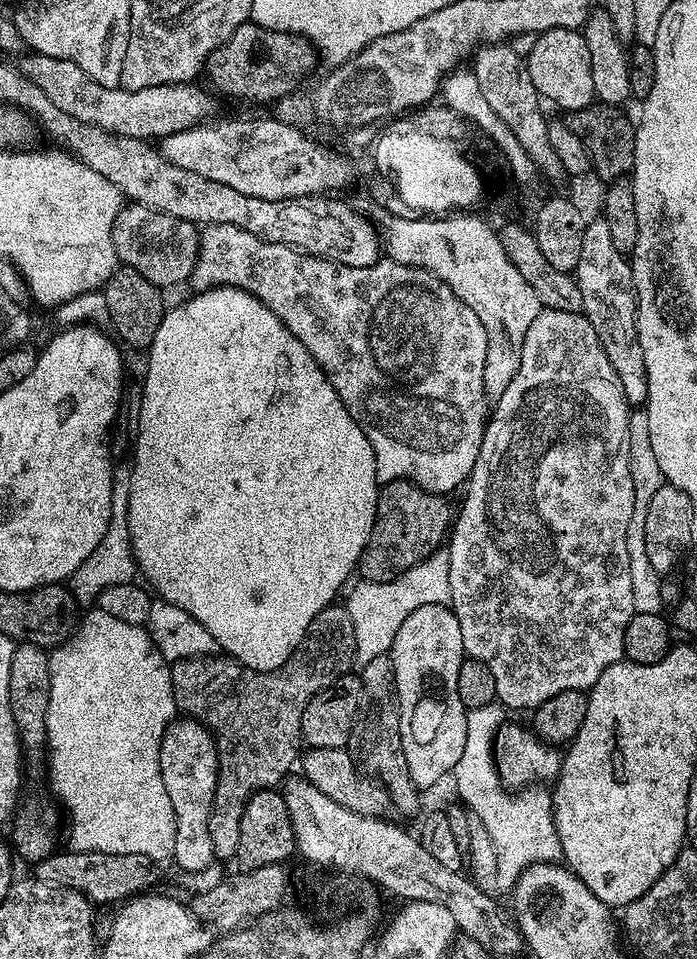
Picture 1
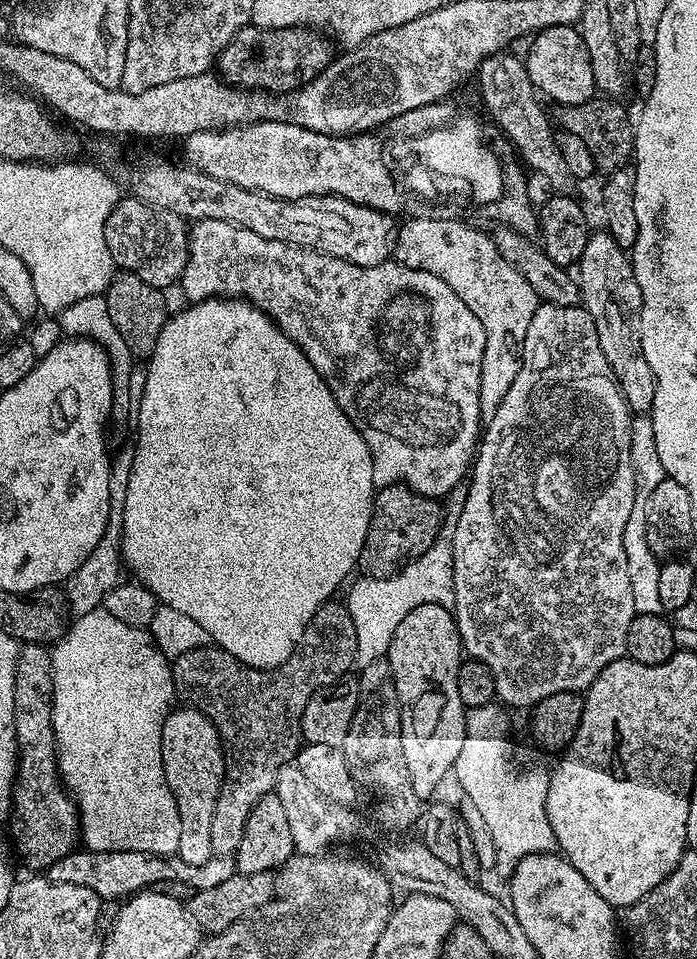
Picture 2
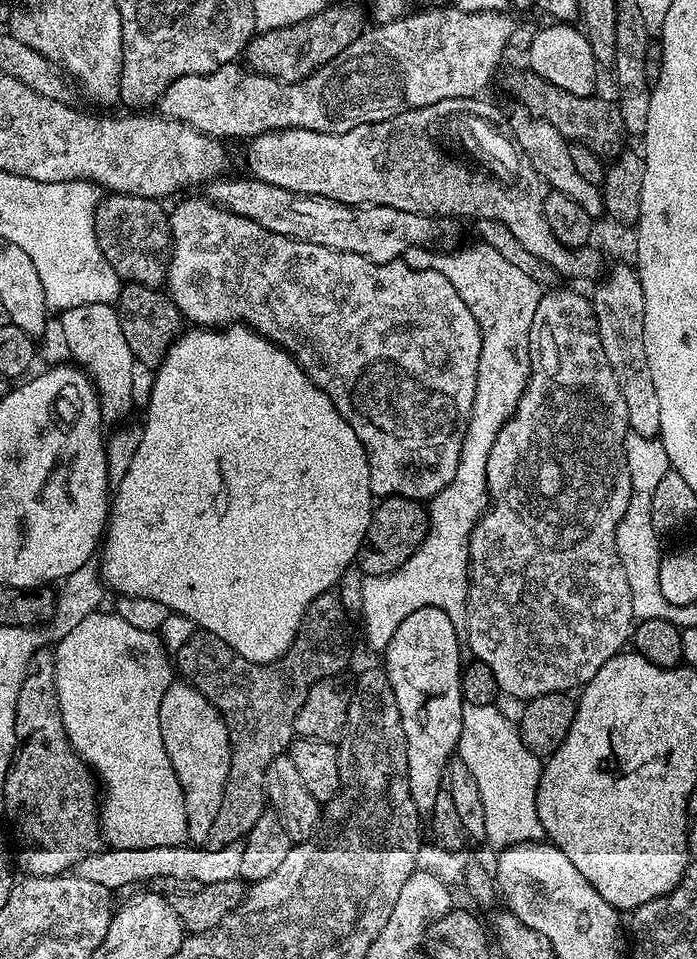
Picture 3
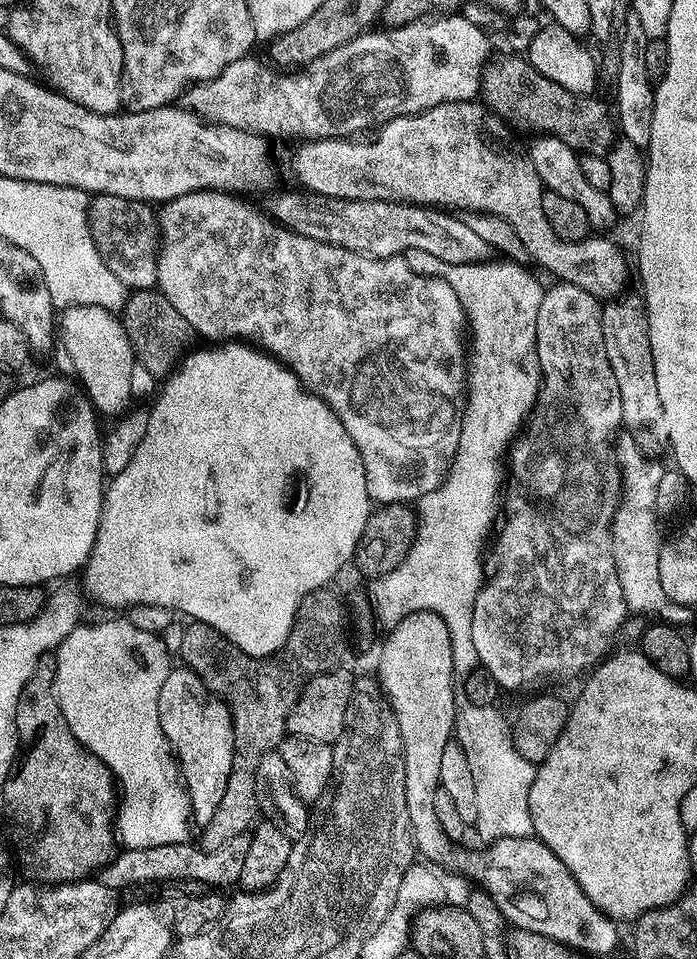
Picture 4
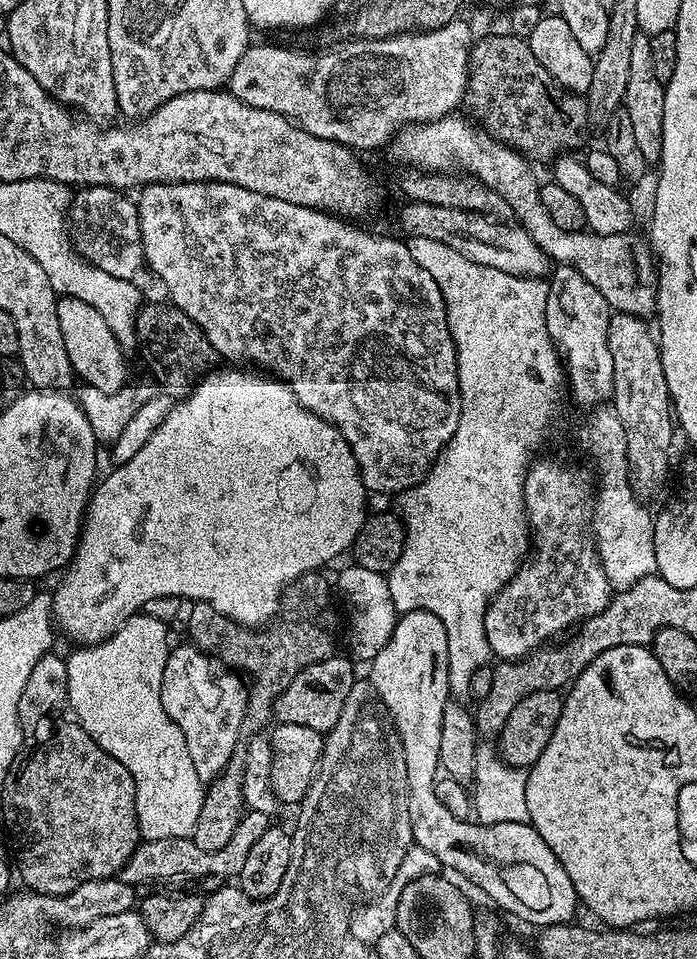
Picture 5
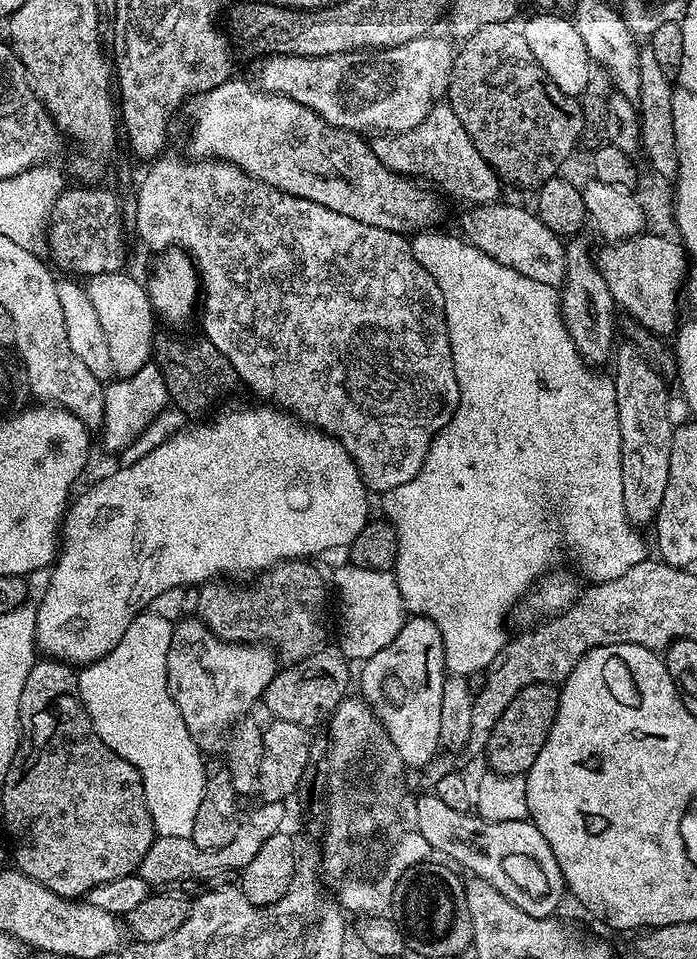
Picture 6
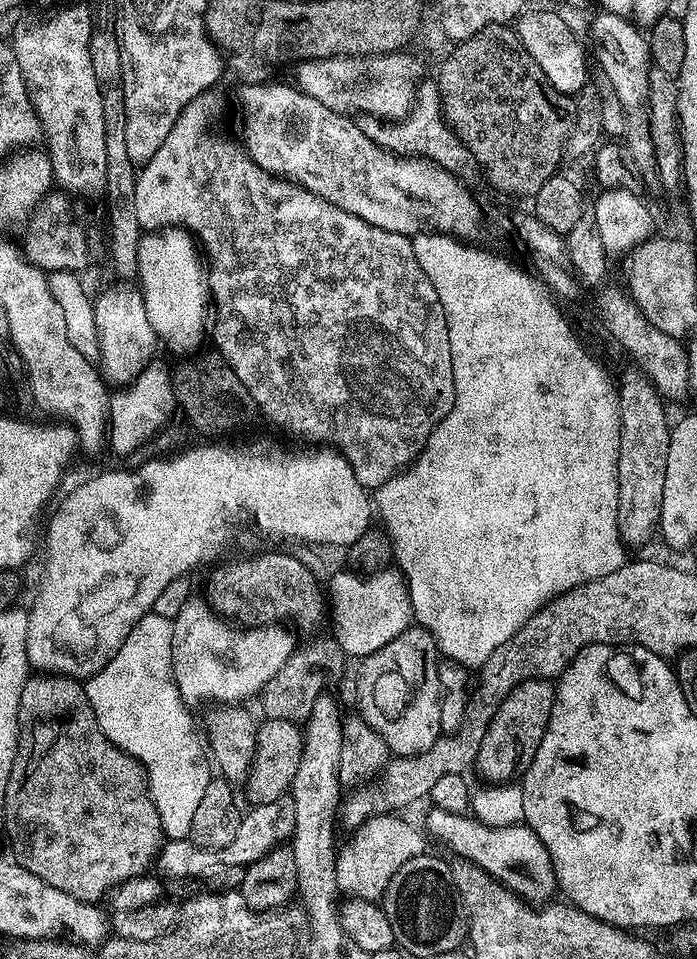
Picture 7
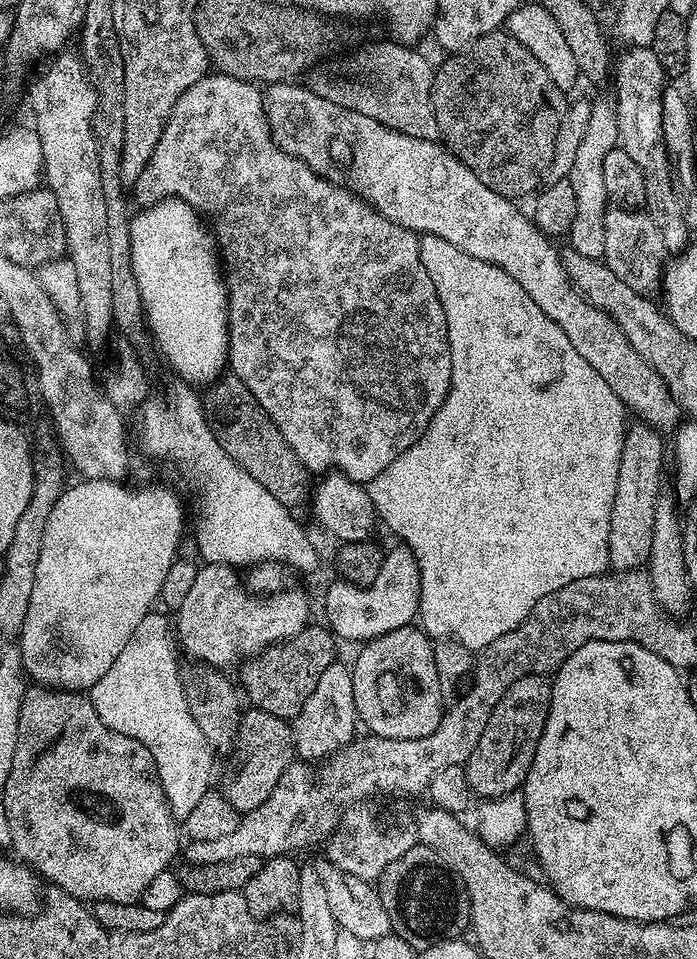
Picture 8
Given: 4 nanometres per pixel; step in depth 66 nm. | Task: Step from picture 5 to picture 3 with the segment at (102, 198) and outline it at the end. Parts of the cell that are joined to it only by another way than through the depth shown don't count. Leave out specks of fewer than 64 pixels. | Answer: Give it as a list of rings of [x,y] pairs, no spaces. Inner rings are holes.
[[[108,194],[96,207],[96,237],[98,246],[120,275],[121,281],[145,284],[154,288],[165,283],[168,257],[172,246],[172,232],[168,229],[169,213],[159,199],[151,196]]]

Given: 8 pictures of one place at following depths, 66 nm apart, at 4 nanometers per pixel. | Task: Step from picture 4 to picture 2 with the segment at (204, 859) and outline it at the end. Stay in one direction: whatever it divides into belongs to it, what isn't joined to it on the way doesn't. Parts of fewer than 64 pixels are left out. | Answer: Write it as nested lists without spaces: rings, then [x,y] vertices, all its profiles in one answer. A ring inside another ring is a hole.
[[[73,850],[67,852],[58,862],[46,869],[47,879],[53,884],[66,886],[86,886],[86,890],[94,890],[101,901],[119,901],[136,895],[141,890],[160,886],[163,880],[177,880],[180,884],[189,884],[189,889],[201,892],[210,890],[210,886],[218,886],[226,882],[226,878],[237,875],[236,862],[231,856],[213,856],[202,866],[190,866],[190,862],[182,862],[179,858],[155,856],[149,852],[89,852]]]

